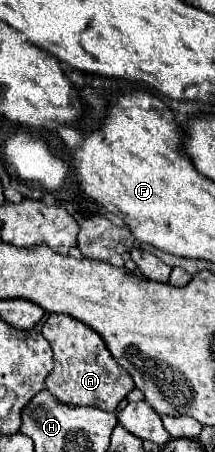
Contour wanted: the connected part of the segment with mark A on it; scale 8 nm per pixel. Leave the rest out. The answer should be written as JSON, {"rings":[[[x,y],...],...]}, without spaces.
{"rings":[[[50,314],[42,326],[42,336],[54,350],[54,370],[46,378],[46,388],[64,404],[96,406],[114,412],[120,400],[134,390],[130,374],[112,358],[100,334],[66,314]]]}

